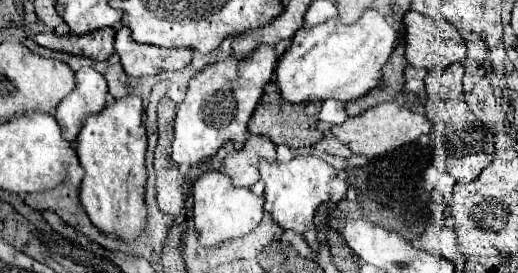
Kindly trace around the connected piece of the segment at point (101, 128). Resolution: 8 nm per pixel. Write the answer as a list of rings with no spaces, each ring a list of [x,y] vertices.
[[[128,96],[108,104],[100,114],[92,114],[76,142],[76,154],[86,174],[80,186],[80,202],[92,220],[92,224],[104,234],[112,234],[122,242],[134,242],[146,228],[146,202],[144,202],[144,184],[146,184],[146,128],[142,126],[142,100],[138,96]]]

